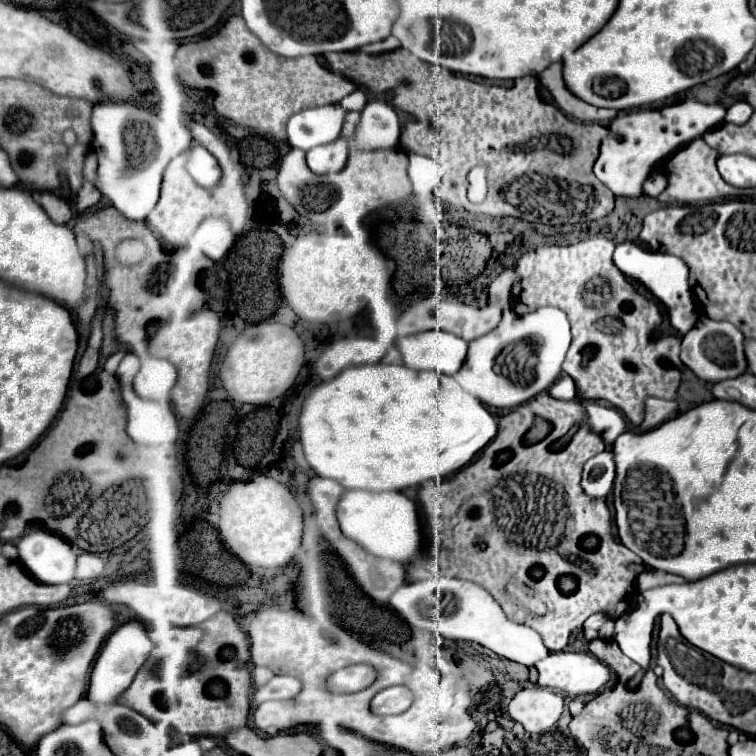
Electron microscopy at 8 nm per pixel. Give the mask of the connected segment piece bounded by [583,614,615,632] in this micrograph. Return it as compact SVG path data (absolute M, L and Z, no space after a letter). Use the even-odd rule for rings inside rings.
M593 614L593 616L589 616L589 620L583 624L583 628L585 628L585 630L599 632L599 628L601 628L605 622L609 622L609 620L615 620L615 618L613 618L613 616L607 618L605 614Z

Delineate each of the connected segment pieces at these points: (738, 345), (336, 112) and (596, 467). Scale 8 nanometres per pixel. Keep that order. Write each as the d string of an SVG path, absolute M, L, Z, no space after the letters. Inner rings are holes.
M699 316L697 324L681 340L681 360L687 368L695 372L697 378L707 382L721 382L727 378L737 378L747 370L747 360L743 352L743 334L731 322L711 320Z
M339 104L301 110L287 122L287 142L301 150L329 144L341 136L345 114Z
M603 450L585 462L581 488L589 498L605 498L611 492L615 476L615 464L611 458L611 450Z

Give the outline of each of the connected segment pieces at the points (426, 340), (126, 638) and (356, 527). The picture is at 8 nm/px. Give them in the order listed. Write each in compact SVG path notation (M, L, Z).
M427 330L397 338L395 348L399 350L405 366L437 370L443 374L455 374L463 366L467 354L467 342L443 330Z
M131 620L131 622L123 624L123 626L119 626L107 638L105 646L101 648L99 658L95 660L95 666L93 666L93 672L91 672L91 682L89 682L87 698L91 698L91 692L95 692L97 696L117 696L119 692L125 692L129 688L129 684L133 682L137 670L147 660L151 648L153 648L153 642L149 640L145 628L141 626L141 622Z
M345 490L339 508L337 520L341 524L341 532L363 546L367 552L389 558L401 564L409 564L417 558L421 546L419 520L415 504L403 496L401 492L371 492L371 490Z

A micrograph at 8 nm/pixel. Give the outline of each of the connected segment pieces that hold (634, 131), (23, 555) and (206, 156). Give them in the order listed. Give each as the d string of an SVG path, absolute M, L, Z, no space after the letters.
M641 108L619 114L611 120L609 130L615 134L601 142L601 154L593 172L615 196L641 196L641 184L655 164L655 110Z
M35 530L19 542L19 558L31 576L43 584L69 584L75 576L77 554L57 534Z
M193 146L187 152L187 172L195 178L195 182L203 188L213 188L219 178L221 178L221 168L215 160L215 156L211 156L203 146Z

